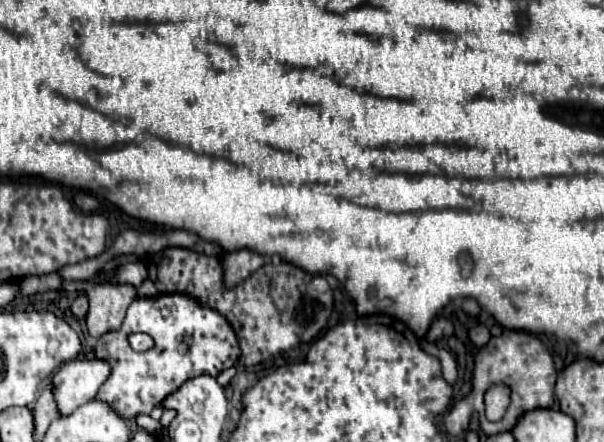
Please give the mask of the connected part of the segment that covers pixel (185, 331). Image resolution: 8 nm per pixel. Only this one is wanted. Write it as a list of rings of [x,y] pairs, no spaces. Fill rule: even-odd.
[[[166,293],[156,297],[135,298],[128,307],[126,319],[118,331],[104,333],[96,343],[96,357],[112,363],[112,375],[100,387],[96,399],[112,403],[124,419],[150,413],[168,395],[180,389],[188,379],[210,375],[218,377],[240,359],[242,351],[232,325],[214,309],[200,305],[194,297],[182,293]],[[144,331],[152,335],[154,349],[136,353],[128,345],[128,335]]]

